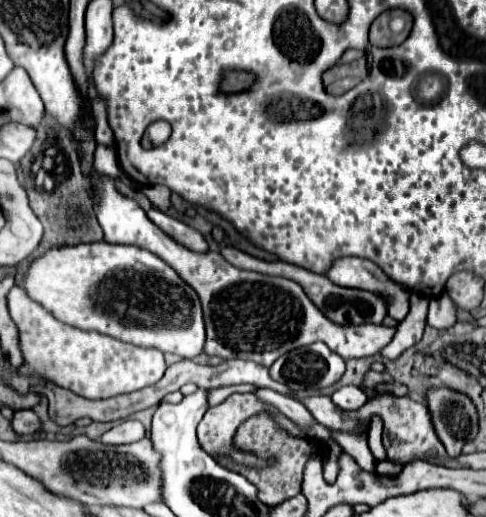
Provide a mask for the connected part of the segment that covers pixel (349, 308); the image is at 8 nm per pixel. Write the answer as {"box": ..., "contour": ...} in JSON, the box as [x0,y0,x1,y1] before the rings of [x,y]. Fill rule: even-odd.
{"box":[221,248,387,324],"contour":[[[221,248],[221,254],[223,258],[229,262],[229,264],[235,264],[237,268],[243,268],[243,270],[255,270],[255,272],[261,272],[261,274],[269,274],[269,276],[283,276],[283,278],[291,278],[295,280],[297,284],[303,286],[305,294],[311,298],[311,302],[329,318],[333,320],[335,324],[381,324],[381,320],[385,318],[387,314],[387,302],[379,296],[379,294],[373,294],[373,292],[365,292],[365,290],[355,290],[355,288],[343,288],[343,286],[337,286],[333,284],[327,276],[319,276],[315,272],[309,272],[305,268],[299,268],[299,266],[293,266],[293,264],[287,264],[287,262],[265,262],[265,260],[259,260],[259,258],[253,258],[237,248]]]}

